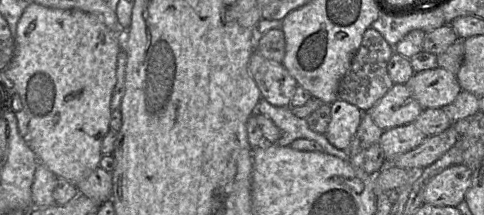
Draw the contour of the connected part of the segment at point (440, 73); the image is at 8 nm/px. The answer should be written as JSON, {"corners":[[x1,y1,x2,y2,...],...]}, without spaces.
{"corners":[[440,67,415,73,406,84,423,110,443,108,462,91,457,76]]}

